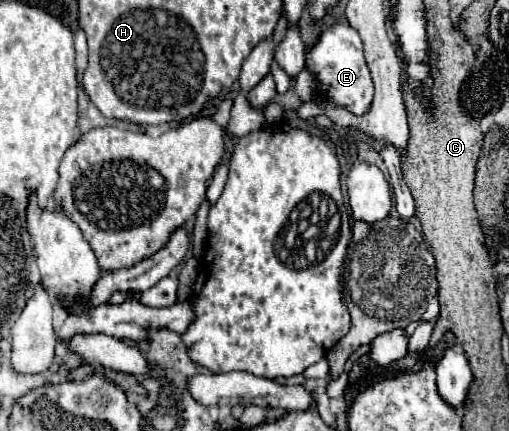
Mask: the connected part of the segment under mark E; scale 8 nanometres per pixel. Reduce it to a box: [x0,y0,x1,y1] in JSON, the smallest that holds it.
[306,24,374,116]

